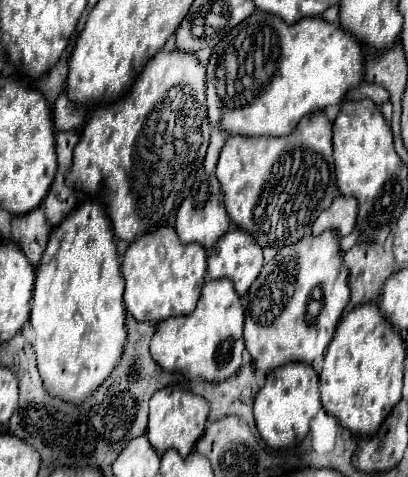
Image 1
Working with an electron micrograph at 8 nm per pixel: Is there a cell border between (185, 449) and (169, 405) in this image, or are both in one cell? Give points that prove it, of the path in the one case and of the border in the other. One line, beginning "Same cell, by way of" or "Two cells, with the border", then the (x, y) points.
Same cell, by way of (185, 447), (156, 427), (161, 413)

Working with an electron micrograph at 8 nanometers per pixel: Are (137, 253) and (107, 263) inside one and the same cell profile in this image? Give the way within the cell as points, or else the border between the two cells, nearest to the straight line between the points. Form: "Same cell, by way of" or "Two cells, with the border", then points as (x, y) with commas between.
Two cells, with the border (121, 262), (122, 276), (125, 280), (125, 290), (123, 293), (122, 300), (124, 301), (124, 306), (126, 307), (127, 313)

